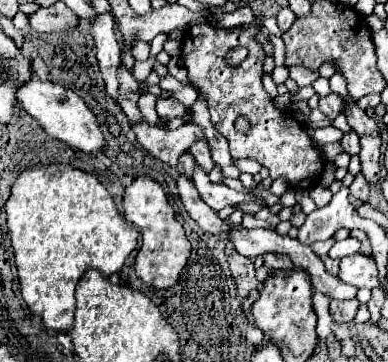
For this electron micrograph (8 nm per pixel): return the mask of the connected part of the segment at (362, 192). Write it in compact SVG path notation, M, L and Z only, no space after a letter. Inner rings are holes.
M357 174L357 176L355 176L355 180L353 180L353 184L349 186L349 190L351 190L351 194L353 194L355 198L361 198L363 202L367 202L367 196L369 196L369 182L365 180L363 174Z

